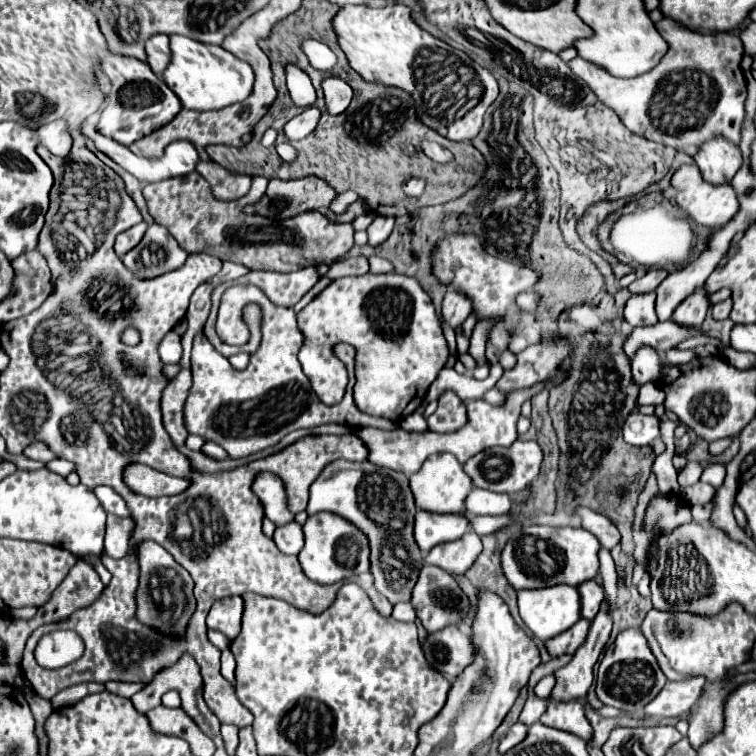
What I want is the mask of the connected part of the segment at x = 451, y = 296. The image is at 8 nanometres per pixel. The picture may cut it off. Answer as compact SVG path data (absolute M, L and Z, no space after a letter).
M448 291L442 303L442 317L446 323L450 323L450 327L458 327L466 321L466 317L470 315L472 307L470 307L470 299L466 299L466 295L458 295L458 291Z

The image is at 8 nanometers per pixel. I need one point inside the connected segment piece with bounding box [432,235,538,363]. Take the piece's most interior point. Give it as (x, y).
(459, 260)

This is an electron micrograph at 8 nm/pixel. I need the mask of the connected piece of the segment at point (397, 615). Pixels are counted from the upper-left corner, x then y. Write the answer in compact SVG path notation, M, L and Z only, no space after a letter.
M410 603L396 605L392 611L392 617L398 621L416 621L416 613L414 613L414 607Z

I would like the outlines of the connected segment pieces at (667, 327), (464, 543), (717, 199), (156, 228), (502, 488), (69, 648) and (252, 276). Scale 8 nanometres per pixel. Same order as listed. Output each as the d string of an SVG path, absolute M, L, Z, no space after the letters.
M672 321L656 323L652 327L634 327L632 333L624 341L624 353L632 361L632 357L636 355L636 351L640 347L652 347L658 353L662 353L662 351L668 351L668 349L676 347L676 343L680 343L680 341L692 337L692 335L700 335L700 331L678 327Z
M468 531L466 535L462 535L456 541L436 545L426 555L426 563L442 567L444 571L448 571L452 575L460 575L474 563L474 559L480 555L480 551L482 551L480 537L474 531Z
M692 163L692 165L682 165L682 167L674 173L672 185L678 189L676 203L678 203L696 223L700 223L700 225L720 229L722 225L726 225L726 223L738 213L738 197L734 195L734 187L732 187L730 183L724 183L724 185L706 183L694 163Z
M152 223L144 239L122 257L124 265L140 279L152 279L182 267L188 253L176 243L170 231L158 223Z
M516 439L510 447L490 447L490 451L480 451L478 455L474 455L474 459L464 463L464 471L472 479L474 487L512 495L526 489L532 483L532 479L540 471L540 463L542 463L542 449L538 447L538 443Z
M70 629L46 633L34 652L37 663L44 669L60 669L79 659L84 652L80 635Z
M304 267L292 273L266 273L266 271L249 271L246 277L238 279L238 283L252 283L258 287L278 305L294 307L306 291L314 287L314 283L320 279L316 267Z

